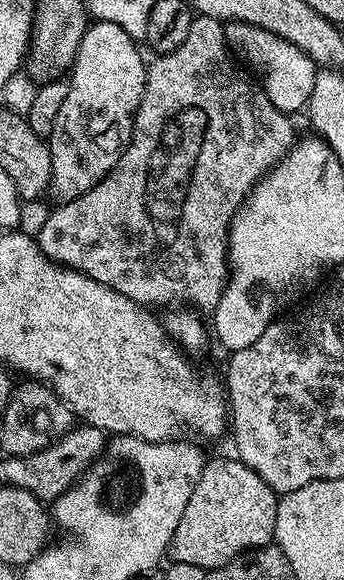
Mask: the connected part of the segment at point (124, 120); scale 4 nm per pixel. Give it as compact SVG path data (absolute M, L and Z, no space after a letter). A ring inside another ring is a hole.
M94 21L89 24L80 41L80 49L74 58L74 65L68 75L70 88L64 105L56 116L56 125L49 137L52 153L52 181L50 191L58 201L67 203L96 186L120 161L122 150L130 144L130 134L134 128L134 115L144 97L147 60L142 60L138 52L139 44L120 25Z

